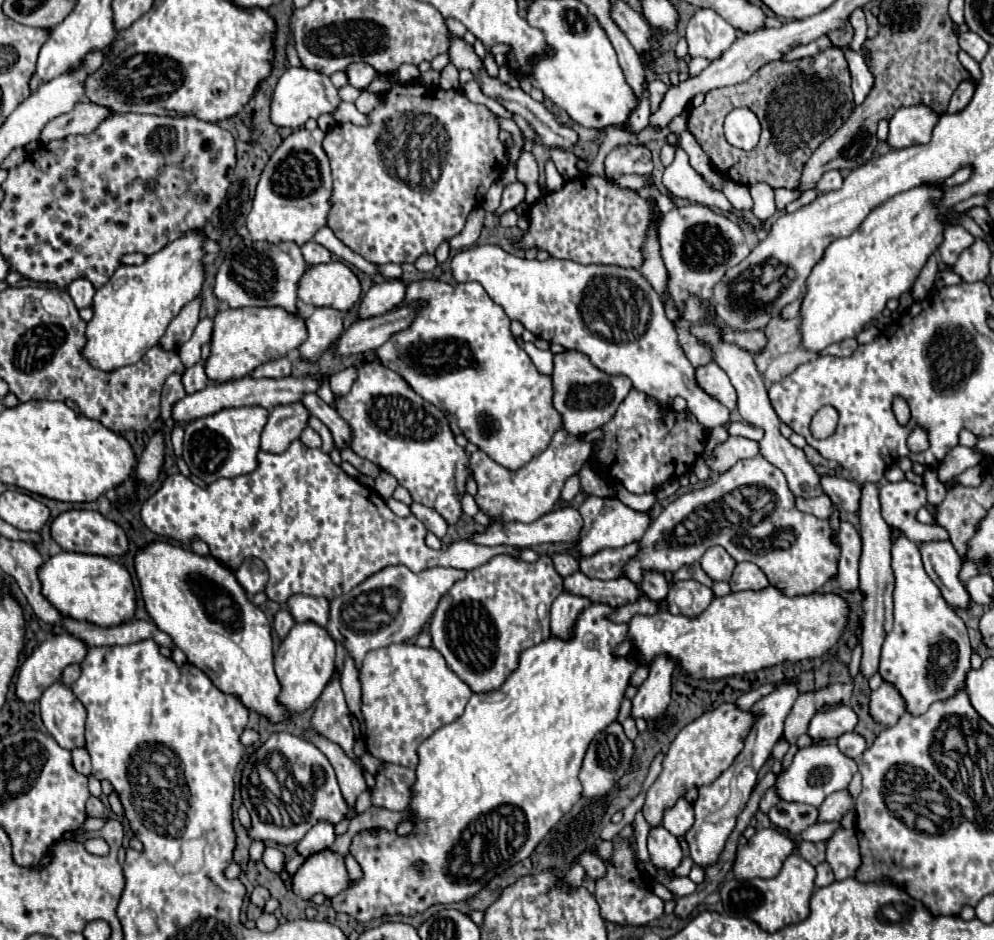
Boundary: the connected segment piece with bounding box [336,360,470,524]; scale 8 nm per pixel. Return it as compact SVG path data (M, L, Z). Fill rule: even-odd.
M378 360L356 364L356 380L346 396L336 398L336 412L352 428L350 448L360 458L366 458L374 462L382 472L392 474L398 484L412 494L414 502L436 508L448 524L454 524L460 518L460 496L466 492L466 478L470 474L468 454L454 442L454 434L448 426L446 416L422 396L418 396L402 376L382 366Z

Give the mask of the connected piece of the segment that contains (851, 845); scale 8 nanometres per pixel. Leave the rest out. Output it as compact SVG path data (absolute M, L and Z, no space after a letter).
M840 828L834 832L834 836L828 842L826 862L830 864L836 880L846 880L856 874L858 866L862 866L862 858L854 830Z

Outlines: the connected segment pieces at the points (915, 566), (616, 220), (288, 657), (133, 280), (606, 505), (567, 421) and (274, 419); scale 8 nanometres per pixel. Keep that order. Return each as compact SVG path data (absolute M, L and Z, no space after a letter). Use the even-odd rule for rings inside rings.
M900 536L894 542L894 546L892 546L892 570L894 570L894 628L886 636L886 642L882 648L880 674L886 682L890 682L898 688L898 692L906 700L908 712L924 714L934 700L948 698L958 688L964 686L966 674L970 670L972 648L970 648L966 624L948 606L948 602L940 594L940 588L926 574L916 542L910 542L906 536Z
M580 174L578 178L570 180L558 192L548 192L540 202L530 208L528 220L530 228L524 234L524 240L518 242L522 248L538 246L540 250L550 252L554 258L568 258L580 264L616 264L624 268L640 268L642 264L642 244L646 240L648 220L652 216L652 206L646 198L640 198L630 188L618 188L610 184L608 178Z
M314 622L294 624L288 638L282 640L278 654L274 658L274 670L280 680L280 694L278 702L290 712L290 714L302 714L320 698L324 686L330 682L334 674L334 654L336 644L328 636L324 628L320 628Z
M188 232L158 254L148 256L142 266L120 266L110 282L96 290L94 316L86 324L86 346L82 348L82 356L90 366L110 372L136 364L146 350L158 344L172 318L200 294L204 282L204 266L200 262L204 256L202 244L202 232Z
M588 496L580 508L578 508L582 520L584 520L584 526L580 530L580 536L578 536L578 542L574 544L574 550L578 550L580 556L592 556L604 548L622 548L622 546L628 546L632 542L638 542L646 528L650 526L652 518L650 518L650 512L638 512L638 510L632 510L628 508L626 504L622 504L618 498L600 498L600 496Z
M564 352L554 356L554 408L564 418L564 430L570 434L586 434L602 428L610 418L614 418L616 408L630 392L630 380L626 376L608 376L600 372L592 362L580 352Z
M300 402L276 406L262 430L260 450L282 454L282 450L286 450L290 442L300 438L302 430L308 426L308 416L308 410Z

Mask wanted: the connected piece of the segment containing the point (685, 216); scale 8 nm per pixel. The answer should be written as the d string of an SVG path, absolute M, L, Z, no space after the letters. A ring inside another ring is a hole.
M688 204L684 208L674 208L660 218L660 244L662 258L668 270L668 292L674 298L678 310L684 310L684 302L690 294L702 298L708 304L708 312L714 316L712 288L724 276L730 266L742 262L750 248L744 240L742 228L702 204Z

